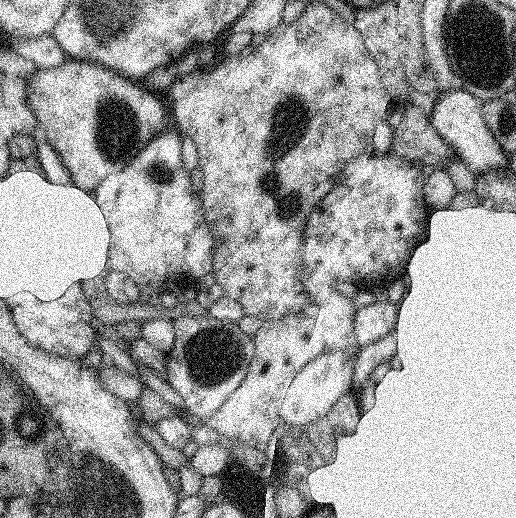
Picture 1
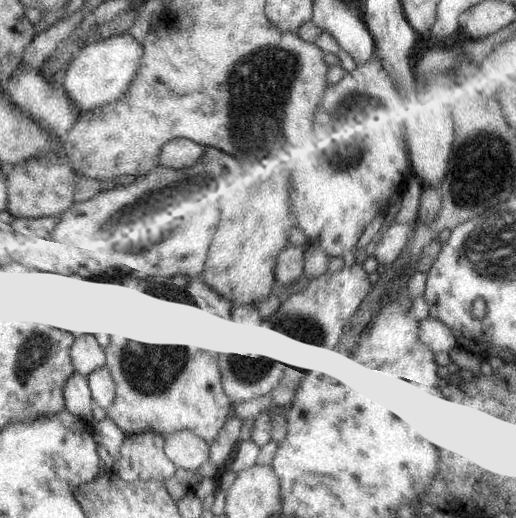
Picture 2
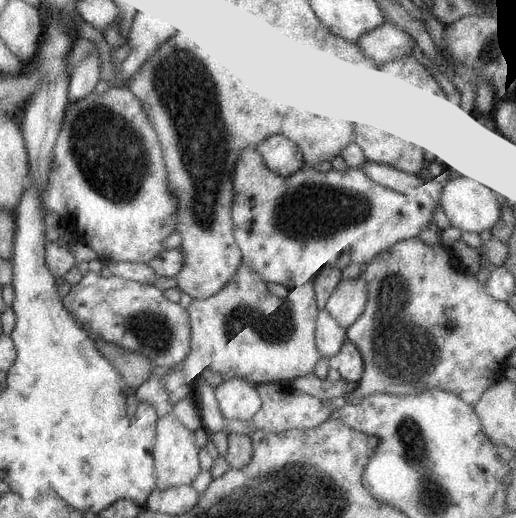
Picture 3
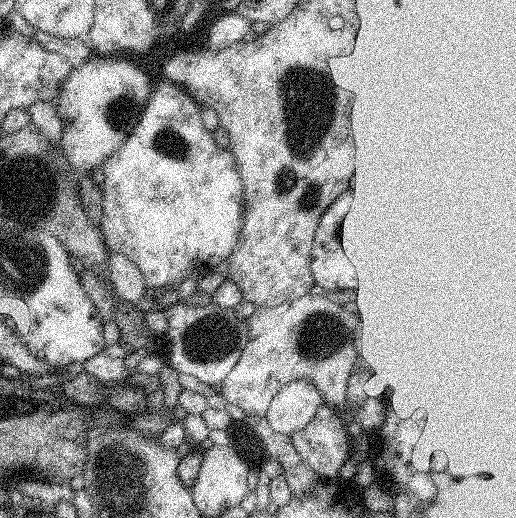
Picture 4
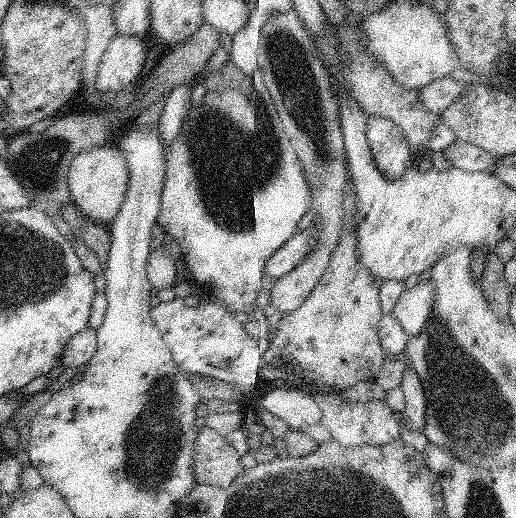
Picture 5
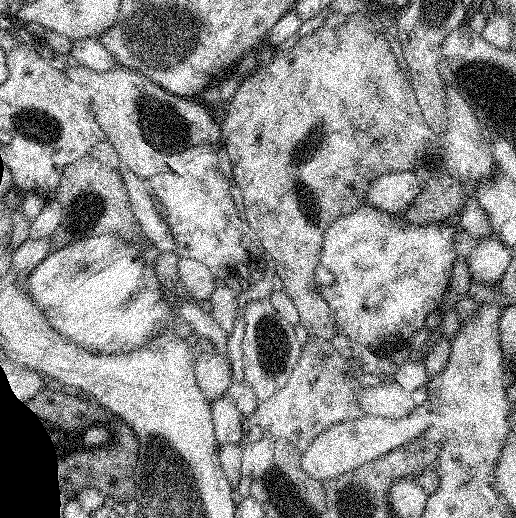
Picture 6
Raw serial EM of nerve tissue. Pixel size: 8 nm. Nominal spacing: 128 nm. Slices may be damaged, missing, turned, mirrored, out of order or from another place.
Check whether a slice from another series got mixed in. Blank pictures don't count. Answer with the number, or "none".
none

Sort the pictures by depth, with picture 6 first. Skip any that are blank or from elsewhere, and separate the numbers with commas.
6, 1, 4, 2, 3, 5

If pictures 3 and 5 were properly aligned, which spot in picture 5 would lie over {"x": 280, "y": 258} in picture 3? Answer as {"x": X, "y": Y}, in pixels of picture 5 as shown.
{"x": 373, "y": 253}

